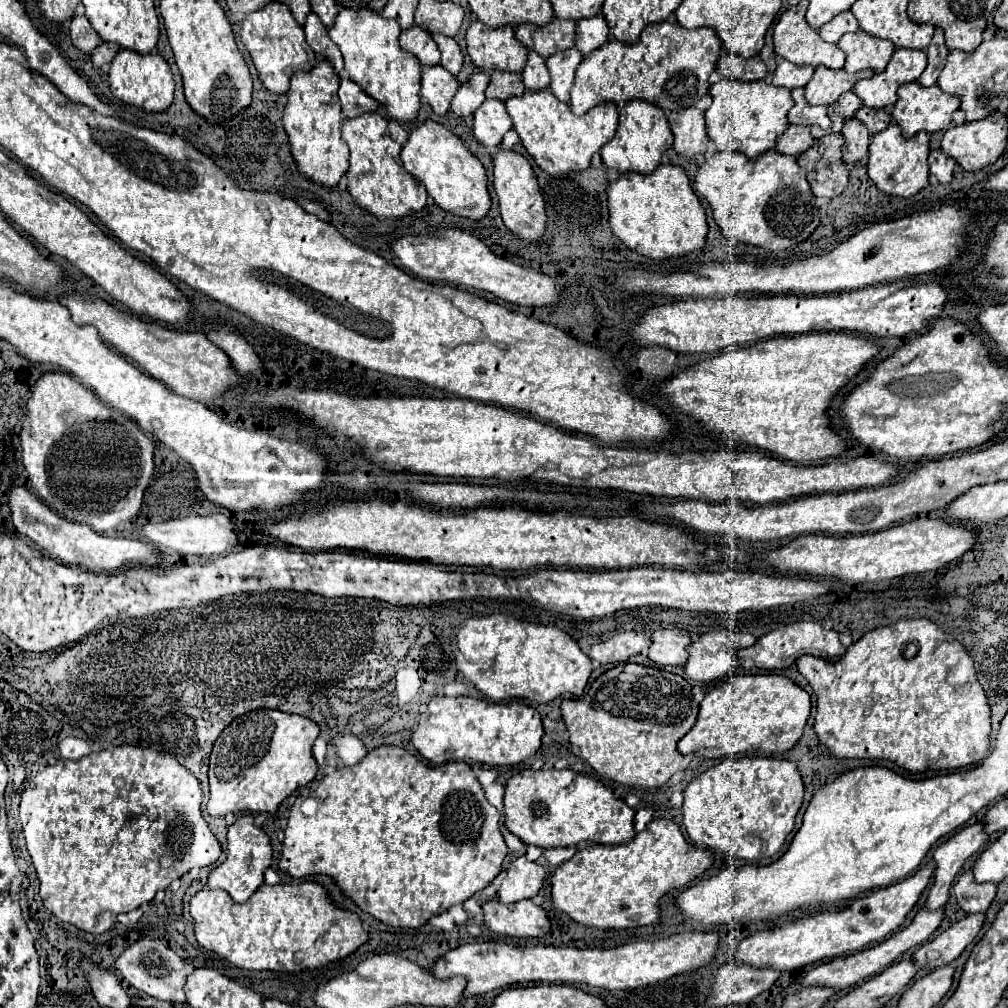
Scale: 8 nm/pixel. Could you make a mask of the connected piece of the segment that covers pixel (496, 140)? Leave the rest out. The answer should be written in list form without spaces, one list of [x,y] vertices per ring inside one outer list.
[[[487,98],[473,116],[473,134],[487,148],[495,148],[497,144],[501,144],[505,132],[511,128],[511,116],[507,114],[505,102],[495,98]]]

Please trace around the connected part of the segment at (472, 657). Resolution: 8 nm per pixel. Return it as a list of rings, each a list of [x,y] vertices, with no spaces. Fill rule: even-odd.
[[[491,614],[491,616],[477,616],[463,620],[453,630],[451,650],[455,654],[455,664],[463,672],[463,676],[483,696],[487,696],[493,702],[521,700],[521,698],[529,698],[533,702],[551,702],[561,694],[571,694],[577,698],[584,694],[589,674],[593,670],[591,658],[579,650],[577,642],[569,634],[565,634],[555,626],[523,622],[509,614]]]

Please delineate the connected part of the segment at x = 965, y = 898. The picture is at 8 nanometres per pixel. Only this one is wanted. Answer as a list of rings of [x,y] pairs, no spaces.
[[[971,870],[963,872],[955,884],[957,904],[965,914],[979,914],[989,908],[995,898],[997,886],[995,884],[975,884]]]

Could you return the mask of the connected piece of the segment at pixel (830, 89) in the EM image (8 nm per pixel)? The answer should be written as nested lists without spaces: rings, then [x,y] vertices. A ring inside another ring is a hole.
[[[817,66],[813,78],[805,86],[805,98],[809,104],[833,104],[843,92],[851,90],[853,84],[861,78],[871,78],[873,70],[861,70],[855,74],[847,74],[845,70],[831,70],[825,66]]]

